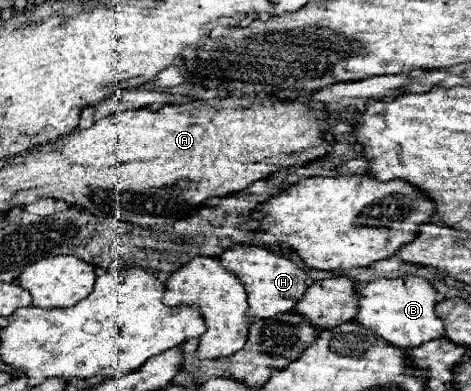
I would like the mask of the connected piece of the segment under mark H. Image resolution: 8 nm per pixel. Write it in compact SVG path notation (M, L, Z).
M236 243L222 253L222 265L236 273L242 283L246 285L250 315L258 319L268 319L278 313L292 311L294 305L302 299L304 289L308 289L308 271L298 267L292 259L284 257L282 253L274 253L264 245L242 245Z

